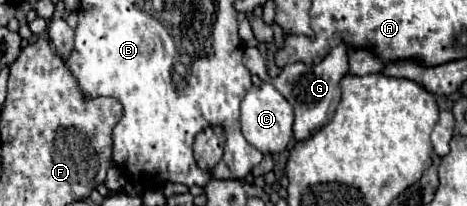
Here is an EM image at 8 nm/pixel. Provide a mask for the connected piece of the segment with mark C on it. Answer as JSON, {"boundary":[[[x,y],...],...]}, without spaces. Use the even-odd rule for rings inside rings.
{"boundary":[[[262,83],[258,87],[252,87],[246,97],[242,99],[242,133],[250,145],[254,145],[258,151],[266,153],[282,153],[286,151],[290,139],[292,139],[292,123],[294,123],[294,111],[290,103],[278,93],[272,83]]]}

